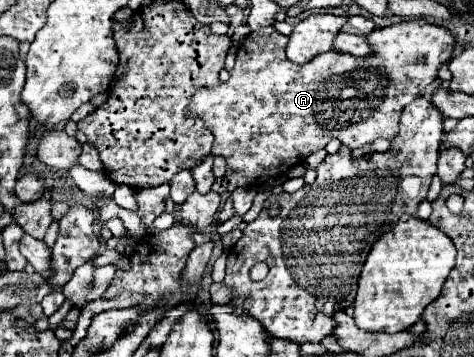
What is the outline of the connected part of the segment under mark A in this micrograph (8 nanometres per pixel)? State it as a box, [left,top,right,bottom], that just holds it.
[190,18,456,192]

